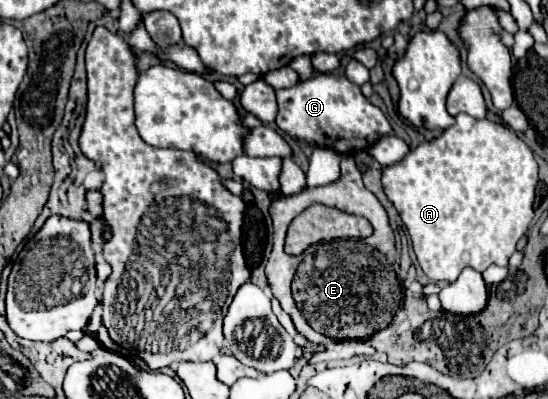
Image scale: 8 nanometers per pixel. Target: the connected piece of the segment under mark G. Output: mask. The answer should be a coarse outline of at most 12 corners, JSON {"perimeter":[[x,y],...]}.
{"perimeter":[[344,76],[278,90],[298,140],[368,148],[388,120]]}

